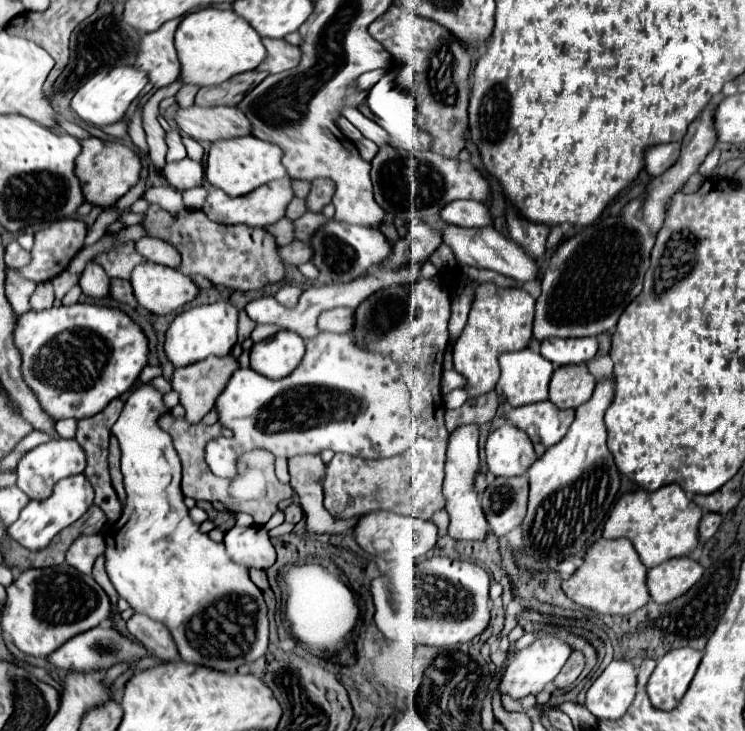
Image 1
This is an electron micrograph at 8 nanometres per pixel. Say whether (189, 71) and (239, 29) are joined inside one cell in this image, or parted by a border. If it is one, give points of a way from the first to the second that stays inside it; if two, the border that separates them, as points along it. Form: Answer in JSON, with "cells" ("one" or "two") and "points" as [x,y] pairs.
{"cells":"one","points":[[214,46]]}

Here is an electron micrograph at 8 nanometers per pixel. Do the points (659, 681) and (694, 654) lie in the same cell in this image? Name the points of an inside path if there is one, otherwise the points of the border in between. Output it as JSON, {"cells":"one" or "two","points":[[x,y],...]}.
{"cells":"one","points":[[674,675]]}

